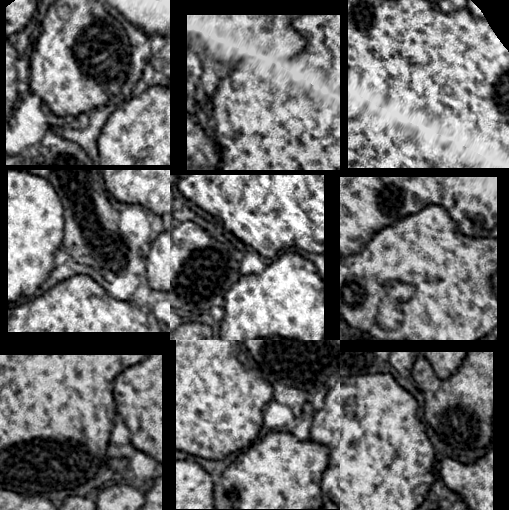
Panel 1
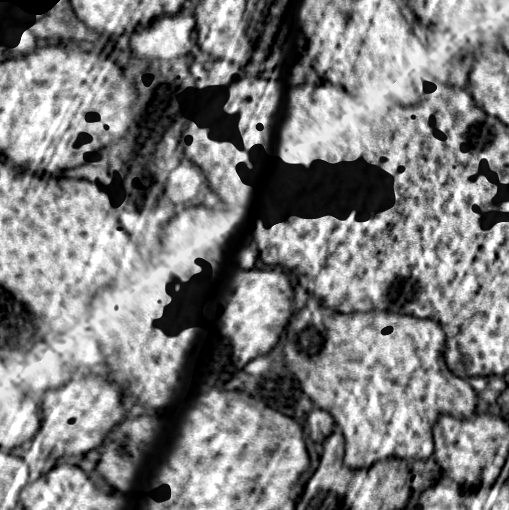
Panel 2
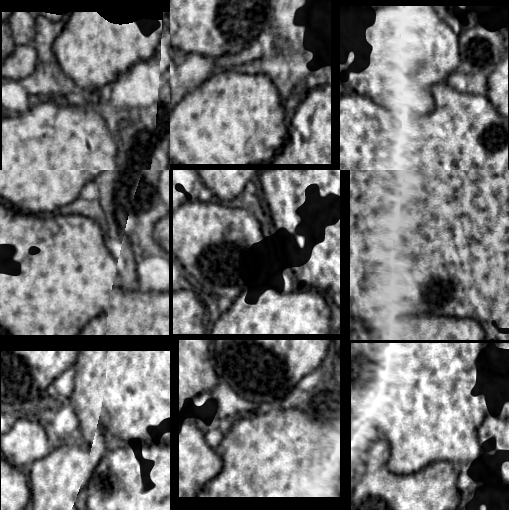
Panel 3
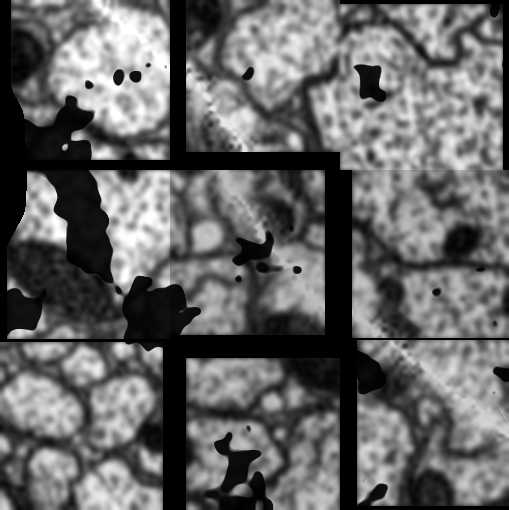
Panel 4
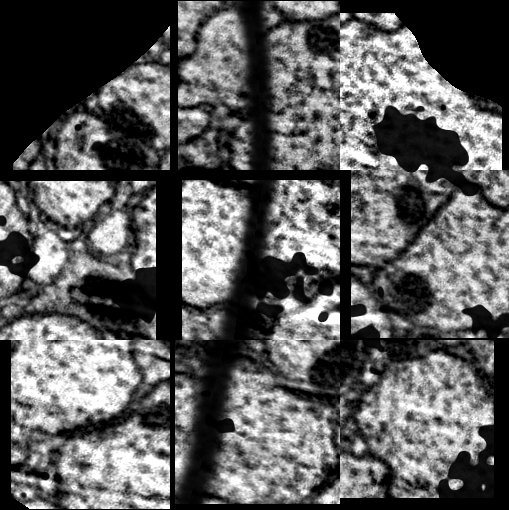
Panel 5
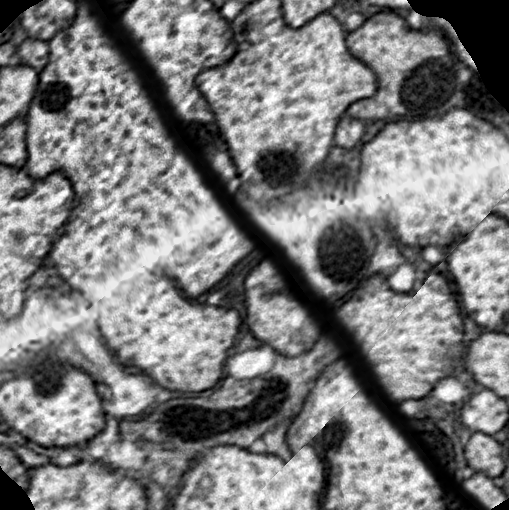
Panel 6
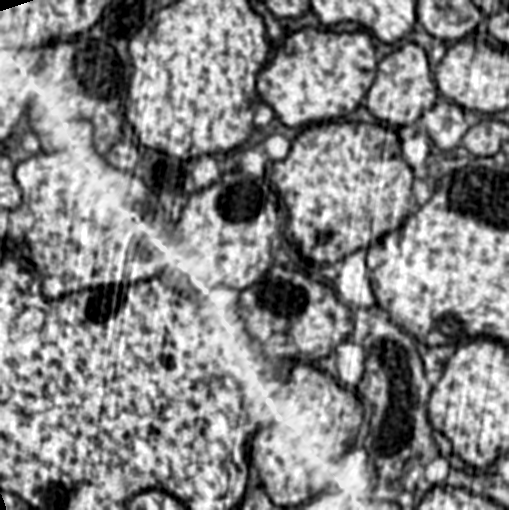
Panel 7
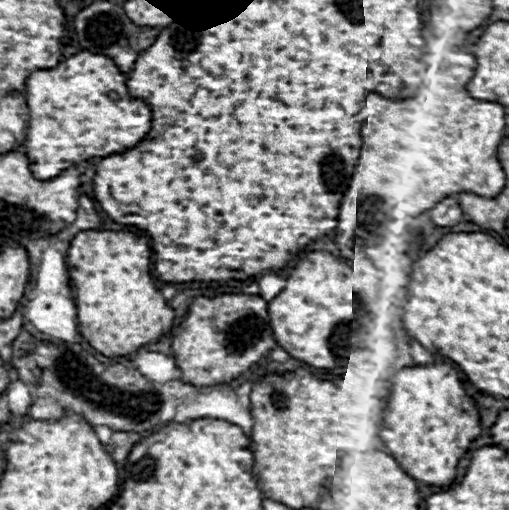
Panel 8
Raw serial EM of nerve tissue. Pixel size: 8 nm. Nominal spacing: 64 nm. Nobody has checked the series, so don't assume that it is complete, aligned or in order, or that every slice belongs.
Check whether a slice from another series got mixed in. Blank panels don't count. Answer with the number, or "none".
none

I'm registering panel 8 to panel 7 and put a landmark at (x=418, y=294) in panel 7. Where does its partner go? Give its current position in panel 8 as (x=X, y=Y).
(x=183, y=457)

